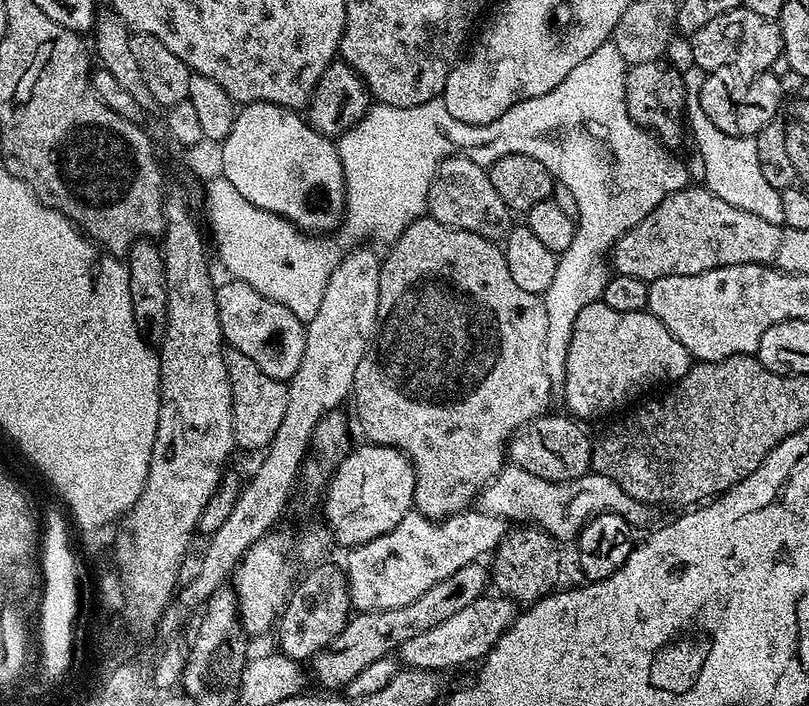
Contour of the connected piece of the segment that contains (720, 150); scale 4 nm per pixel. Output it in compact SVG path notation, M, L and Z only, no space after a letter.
M689 83L685 87L684 110L690 140L692 136L693 142L700 144L700 160L704 163L703 187L710 189L724 202L730 202L732 206L750 210L750 214L758 214L758 218L766 218L768 222L783 224L781 189L770 186L770 182L766 182L766 174L762 174L756 136L731 136L726 134L726 130L714 126L700 105L699 83Z

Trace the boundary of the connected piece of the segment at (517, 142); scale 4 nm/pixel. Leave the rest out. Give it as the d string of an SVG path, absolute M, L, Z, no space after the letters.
M609 42L598 46L590 58L578 62L554 90L542 94L538 98L520 100L506 110L505 115L512 124L508 124L508 140L500 140L500 152L492 152L492 164L506 154L526 154L541 162L546 170L557 181L565 183L578 201L580 216L576 219L574 242L566 251L559 253L554 282L542 293L546 306L546 346L542 350L542 358L546 362L546 372L550 374L553 386L564 383L566 374L566 354L570 350L570 338L574 330L574 322L578 318L578 310L582 306L597 303L606 290L606 282L610 275L610 253L614 245L662 198L672 192L689 187L688 168L676 158L677 153L669 150L660 137L646 131L630 118L626 110L626 82L624 73L626 61L618 54L615 44Z

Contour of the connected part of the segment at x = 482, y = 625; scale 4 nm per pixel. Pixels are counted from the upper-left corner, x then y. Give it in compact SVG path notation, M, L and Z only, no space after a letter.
M498 594L493 595L480 596L462 610L458 610L453 617L446 618L446 621L423 631L422 634L406 639L396 649L397 659L407 667L425 668L428 671L449 670L452 666L483 659L518 614L512 600Z

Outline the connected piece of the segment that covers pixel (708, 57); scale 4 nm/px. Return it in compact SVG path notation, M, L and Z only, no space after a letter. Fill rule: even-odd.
M743 6L718 14L711 22L706 22L702 30L691 33L692 60L707 74L726 68L729 70L747 70L749 73L766 72L773 67L772 63L781 59L784 50L784 39L777 21L762 18L754 10ZM749 68L749 69L744 69Z

